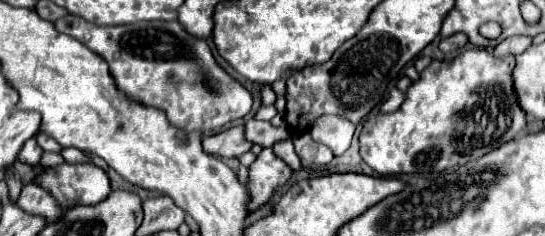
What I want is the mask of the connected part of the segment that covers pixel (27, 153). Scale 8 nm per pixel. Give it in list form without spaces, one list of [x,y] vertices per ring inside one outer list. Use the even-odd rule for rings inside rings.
[[[33,138],[33,140],[27,140],[27,142],[25,142],[25,148],[21,148],[19,160],[21,160],[23,164],[35,166],[35,164],[39,164],[41,154],[43,154],[43,150],[37,146],[37,142],[35,142],[35,138]]]

